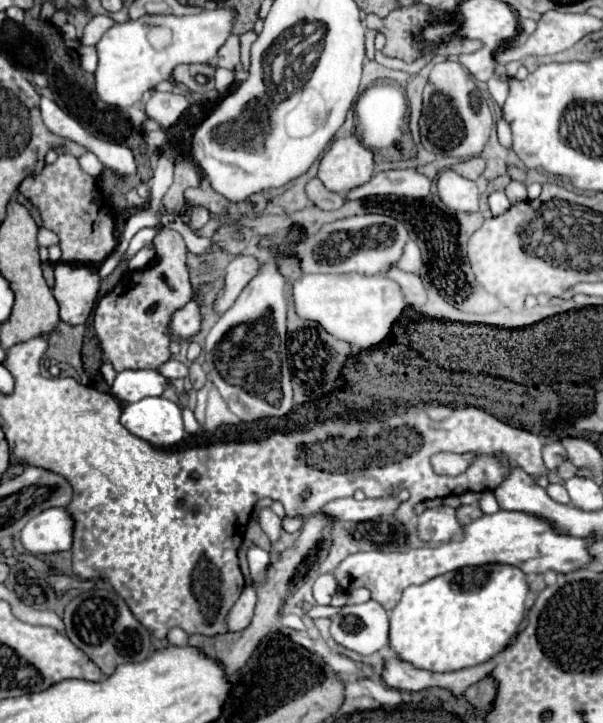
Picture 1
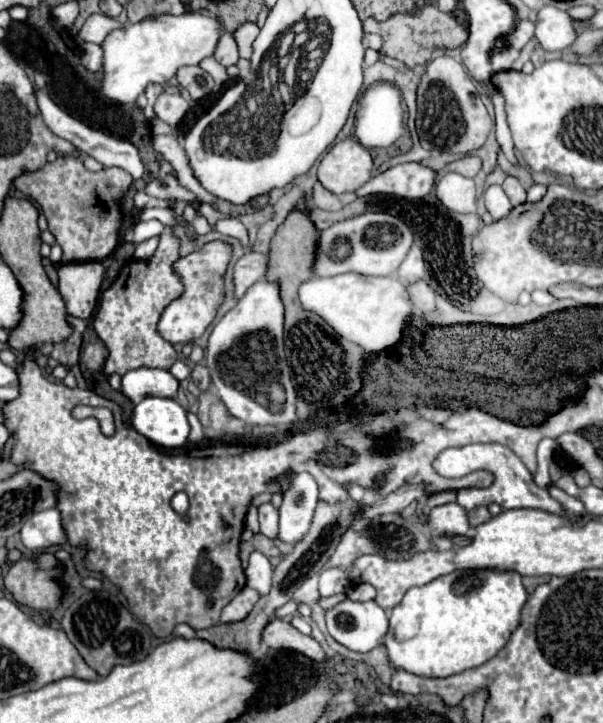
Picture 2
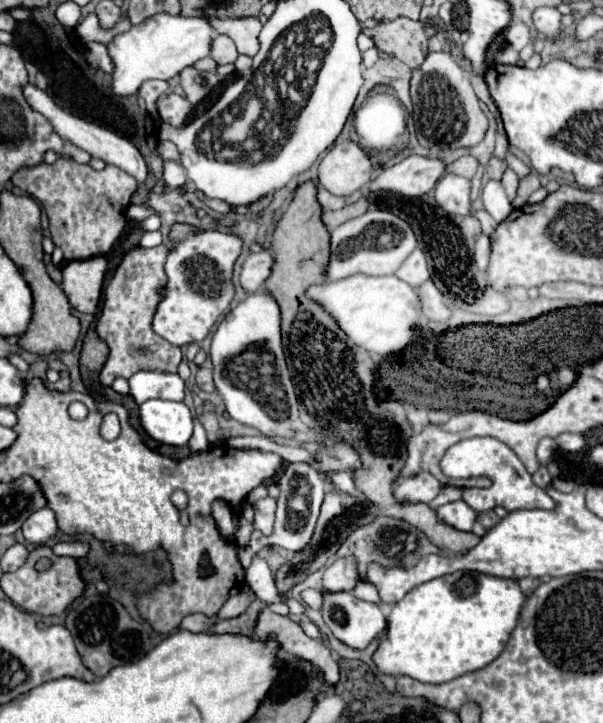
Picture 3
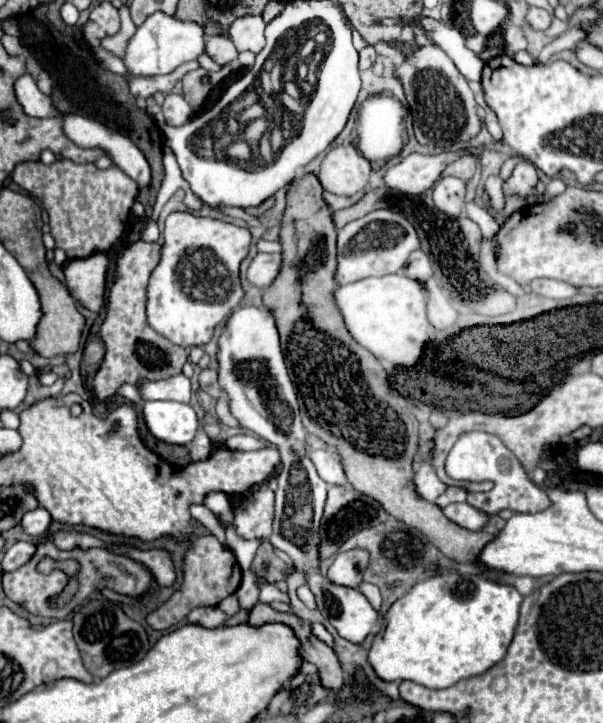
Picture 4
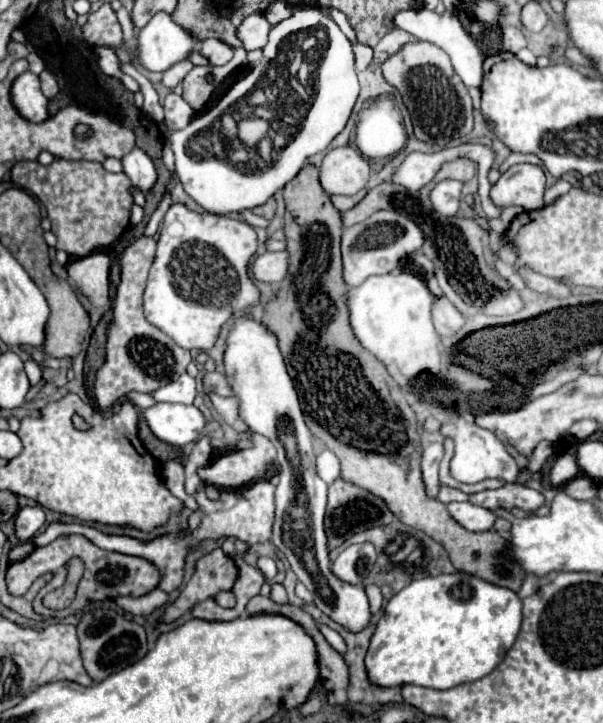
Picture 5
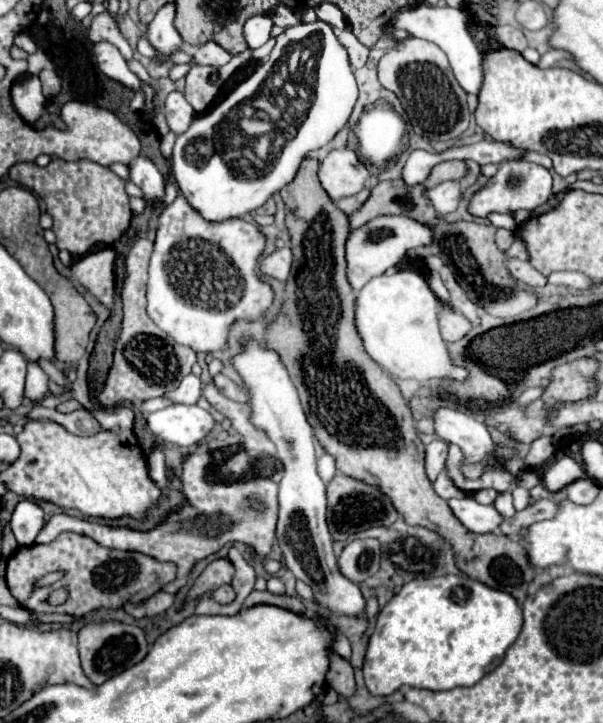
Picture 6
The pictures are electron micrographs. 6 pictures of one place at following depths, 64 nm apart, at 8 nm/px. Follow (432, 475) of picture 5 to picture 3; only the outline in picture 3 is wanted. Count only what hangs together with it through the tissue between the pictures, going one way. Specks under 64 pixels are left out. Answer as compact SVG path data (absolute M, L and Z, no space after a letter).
M422 472L420 476L400 480L394 488L394 498L398 504L418 504L418 502L428 504L440 490L442 484L434 476Z

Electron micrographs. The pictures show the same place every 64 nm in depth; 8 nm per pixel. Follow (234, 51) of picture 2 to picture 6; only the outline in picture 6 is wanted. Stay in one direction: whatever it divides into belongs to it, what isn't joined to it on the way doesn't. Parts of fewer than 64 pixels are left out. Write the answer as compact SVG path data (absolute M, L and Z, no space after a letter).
M206 42L198 46L194 54L194 64L210 64L210 66L224 66L232 58L230 52L226 52L216 42Z

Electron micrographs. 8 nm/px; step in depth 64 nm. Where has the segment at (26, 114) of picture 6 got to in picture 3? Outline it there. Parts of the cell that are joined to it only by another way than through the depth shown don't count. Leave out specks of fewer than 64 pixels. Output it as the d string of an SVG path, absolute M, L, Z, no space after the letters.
M28 84L28 86L24 88L24 96L26 96L28 104L32 104L32 108L34 108L36 112L40 112L40 114L52 124L52 128L58 132L60 138L64 138L64 140L76 144L78 148L86 150L92 158L98 158L98 160L102 160L102 162L106 162L106 164L114 164L114 166L126 170L126 172L132 174L138 182L144 182L144 180L146 180L146 174L148 174L146 162L144 162L142 154L138 152L138 148L136 148L128 138L122 138L122 136L118 136L118 134L112 132L112 130L106 130L106 128L102 128L102 126L98 126L98 124L92 124L92 122L88 122L88 120L84 120L84 118L78 118L78 116L74 116L74 114L70 114L70 112L64 112L60 106L56 106L56 102L54 102L44 90L36 88L34 84Z

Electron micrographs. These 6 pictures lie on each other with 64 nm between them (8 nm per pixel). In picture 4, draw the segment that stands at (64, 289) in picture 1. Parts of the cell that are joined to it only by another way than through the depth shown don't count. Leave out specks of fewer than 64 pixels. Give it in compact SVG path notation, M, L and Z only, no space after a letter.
M104 254L88 256L84 260L70 260L64 266L66 286L72 298L92 312L100 312L104 306L104 282L106 282L108 258Z

